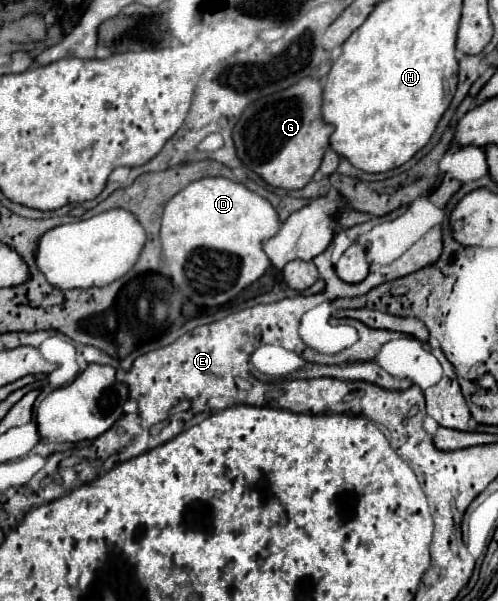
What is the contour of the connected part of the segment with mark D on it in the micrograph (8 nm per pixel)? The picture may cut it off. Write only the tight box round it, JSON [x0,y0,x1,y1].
[160,177,278,305]

